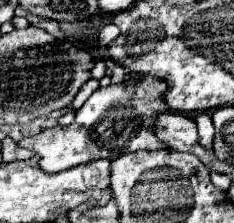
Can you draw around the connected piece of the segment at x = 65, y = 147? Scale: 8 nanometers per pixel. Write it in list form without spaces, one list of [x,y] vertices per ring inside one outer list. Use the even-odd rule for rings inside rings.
[[[126,79],[122,85],[98,87],[78,109],[74,123],[64,127],[58,125],[52,129],[42,129],[42,133],[18,141],[18,147],[36,153],[40,157],[38,165],[44,173],[66,171],[70,167],[96,159],[114,159],[122,151],[164,149],[166,145],[150,133],[152,117],[156,113],[168,111],[162,97],[164,91],[166,83],[162,79]]]

